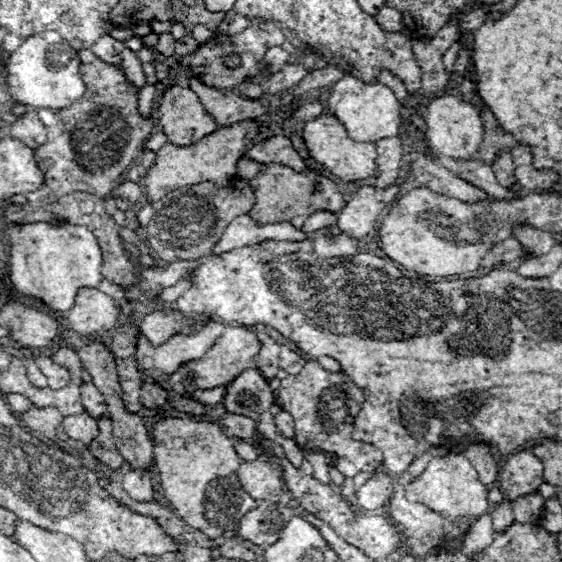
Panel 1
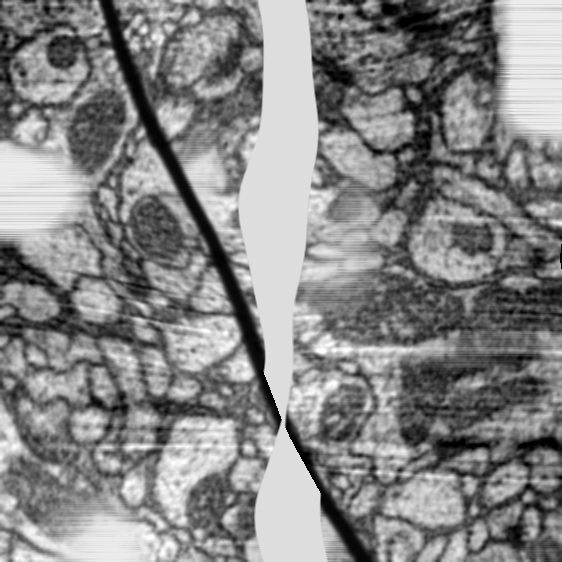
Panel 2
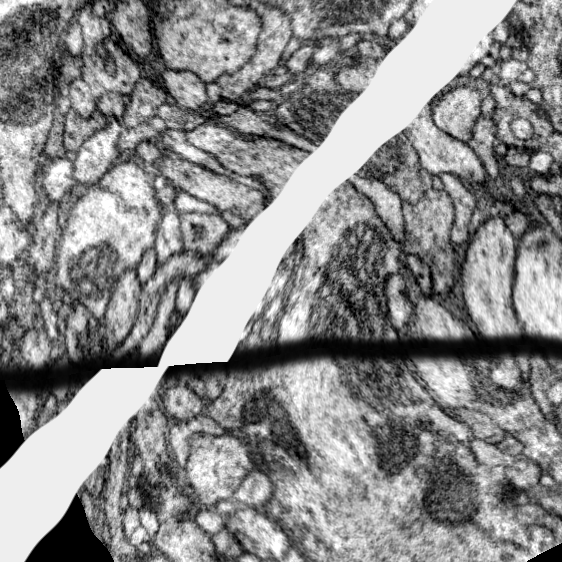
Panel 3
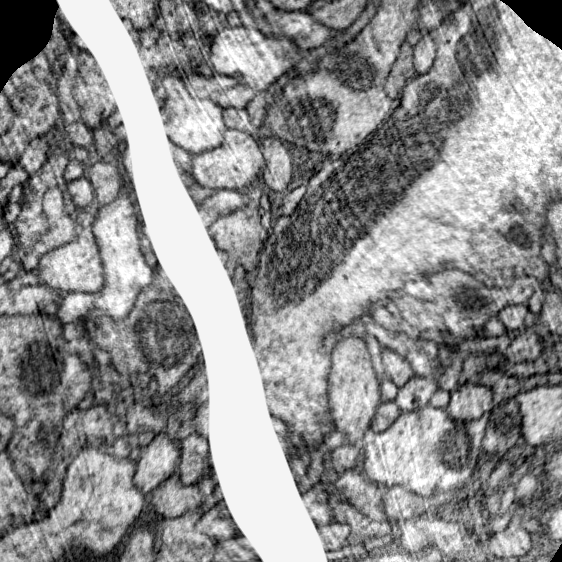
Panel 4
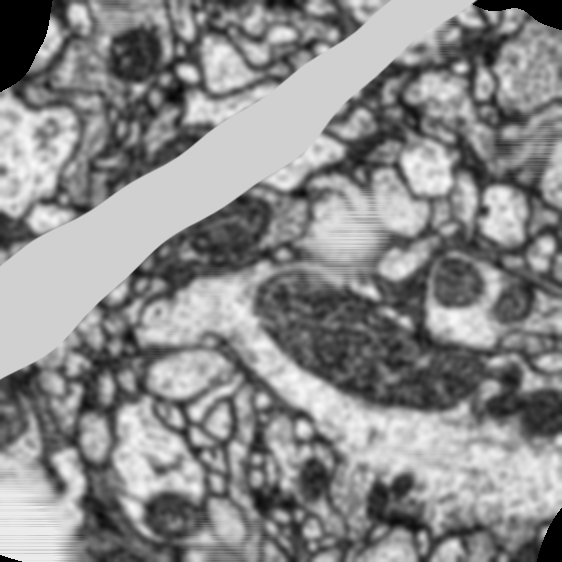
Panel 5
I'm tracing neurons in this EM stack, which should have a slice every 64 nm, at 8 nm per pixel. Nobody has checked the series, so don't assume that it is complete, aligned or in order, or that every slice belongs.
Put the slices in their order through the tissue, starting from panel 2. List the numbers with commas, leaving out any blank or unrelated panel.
2, 1, 3, 5, 4

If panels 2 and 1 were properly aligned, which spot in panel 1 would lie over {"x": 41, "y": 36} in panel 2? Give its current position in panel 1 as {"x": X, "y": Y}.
{"x": 38, "y": 41}

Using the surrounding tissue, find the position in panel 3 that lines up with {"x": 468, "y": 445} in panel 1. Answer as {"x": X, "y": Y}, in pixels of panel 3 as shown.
{"x": 264, "y": 469}

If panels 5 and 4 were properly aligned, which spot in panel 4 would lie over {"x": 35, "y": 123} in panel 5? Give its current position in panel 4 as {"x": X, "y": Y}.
{"x": 75, "y": 491}

